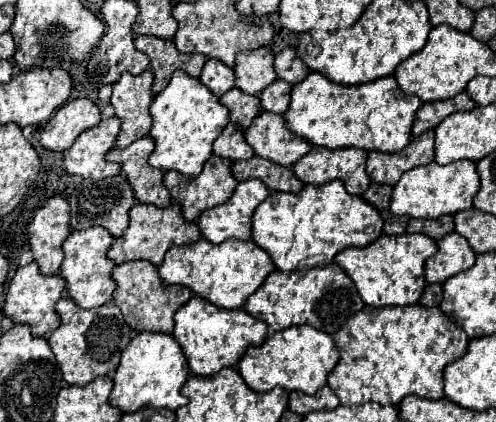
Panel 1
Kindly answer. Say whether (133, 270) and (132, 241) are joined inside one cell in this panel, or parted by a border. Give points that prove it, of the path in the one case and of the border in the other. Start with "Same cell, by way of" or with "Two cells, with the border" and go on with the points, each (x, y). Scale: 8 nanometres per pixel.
Two cells, with the border (115, 266), (123, 265), (128, 261), (146, 260), (150, 263), (153, 263), (158, 268)

